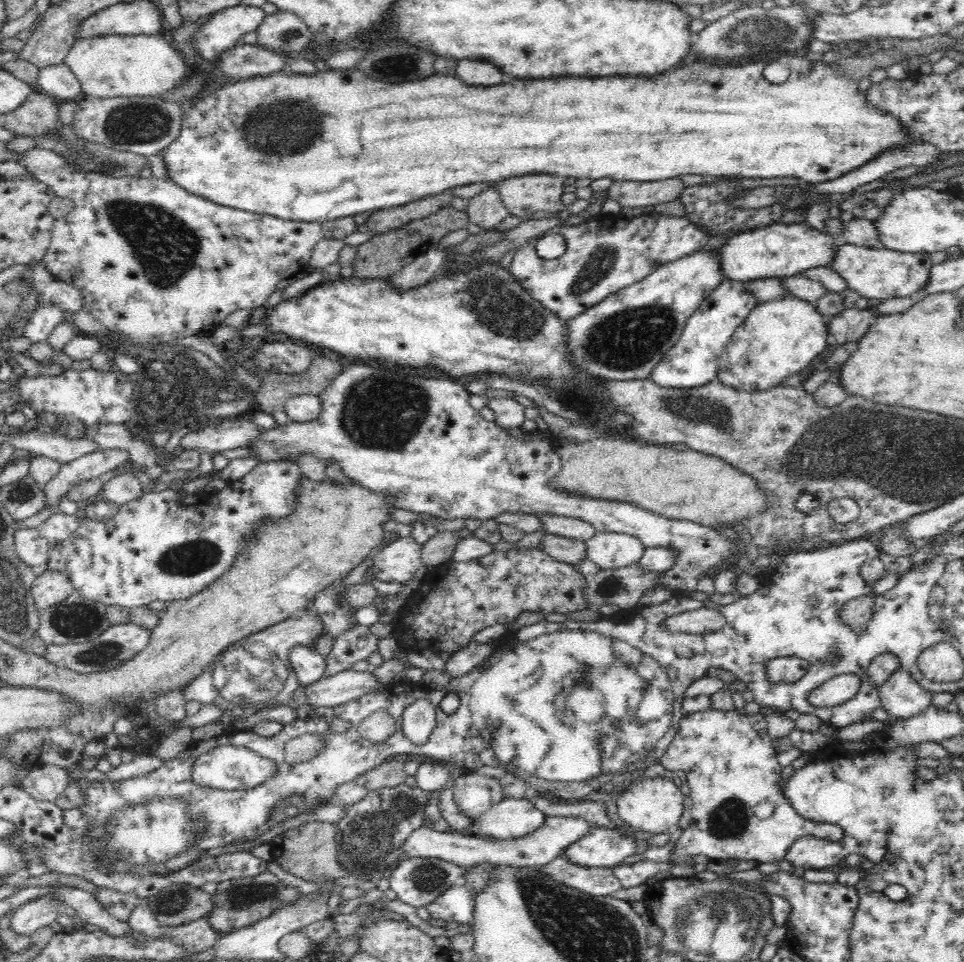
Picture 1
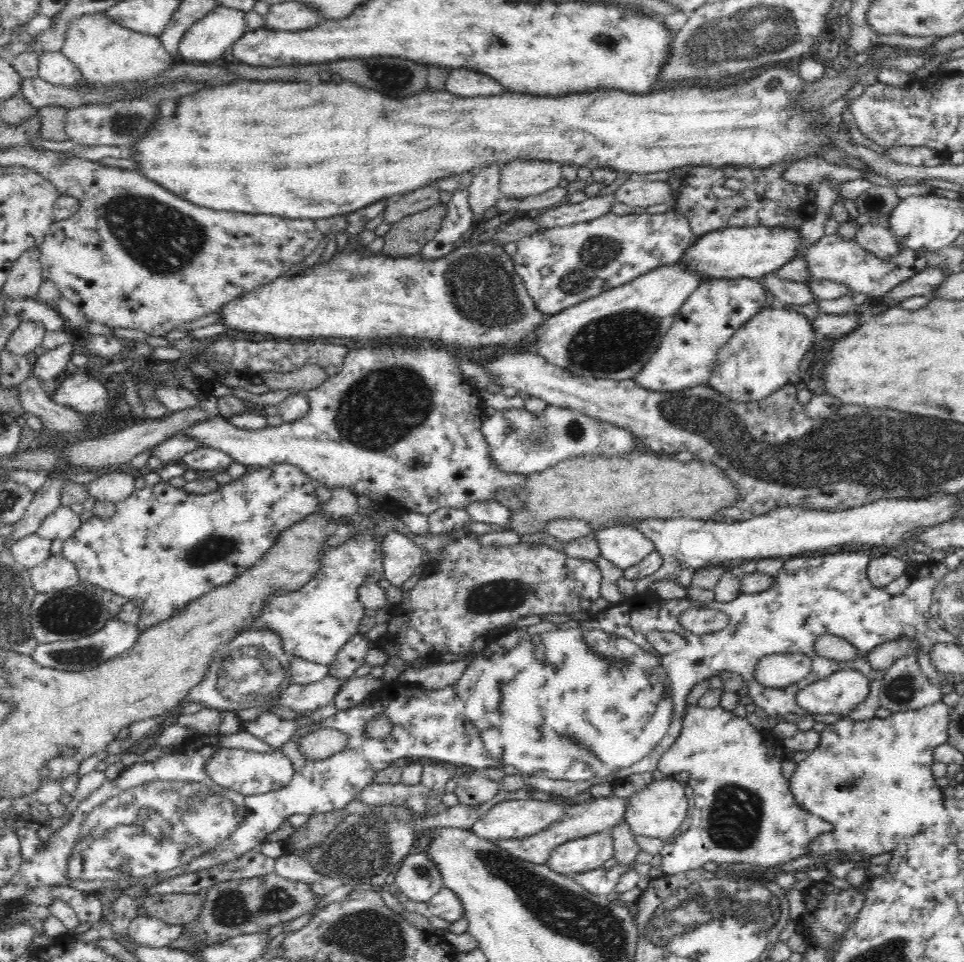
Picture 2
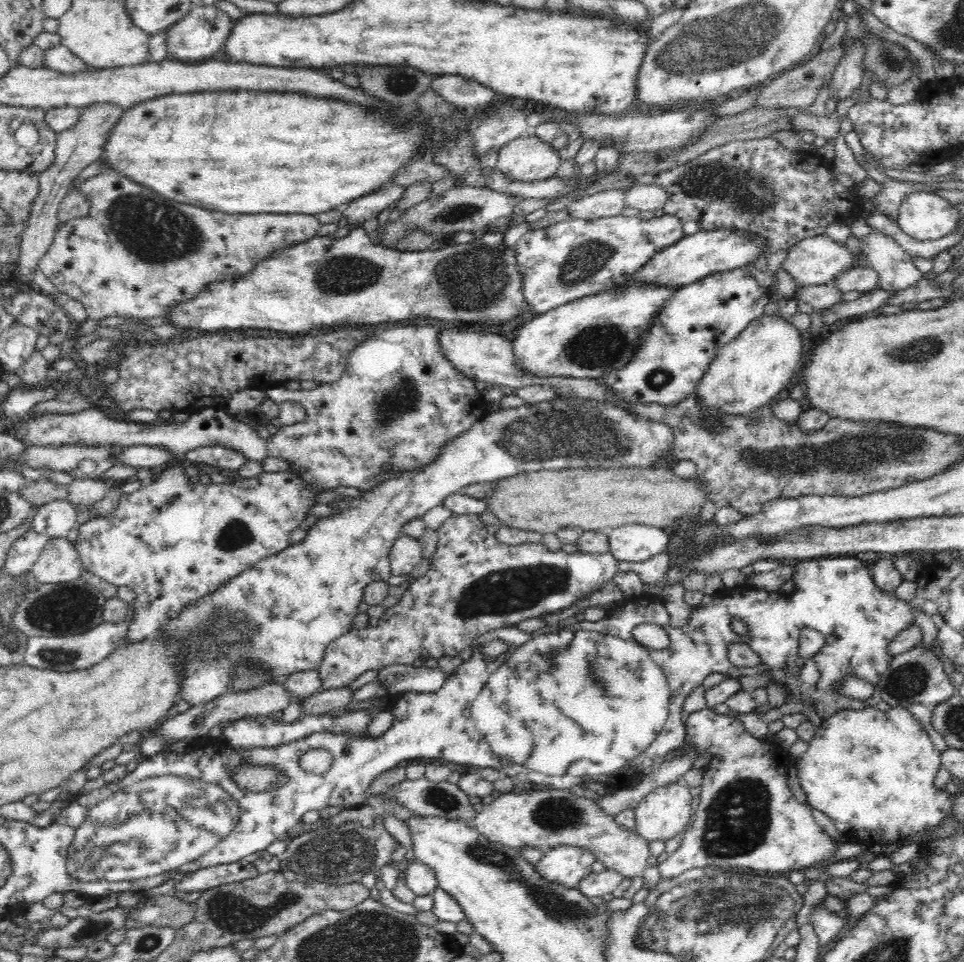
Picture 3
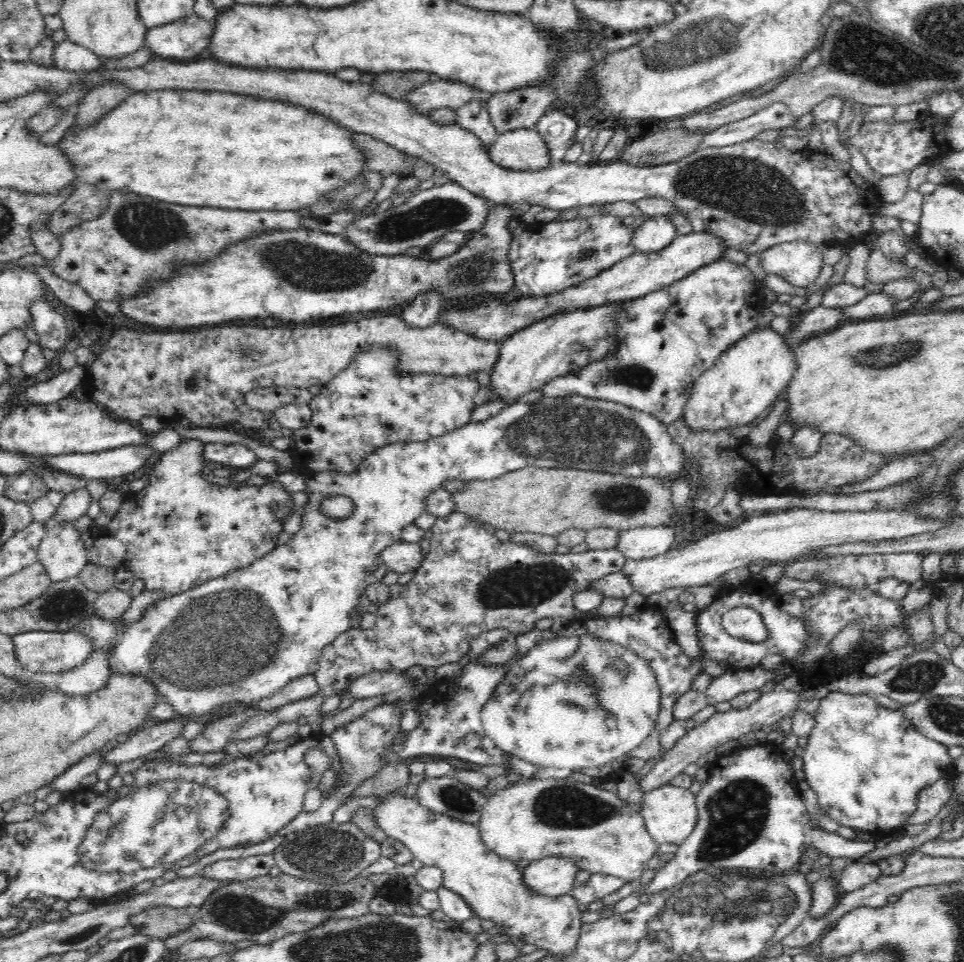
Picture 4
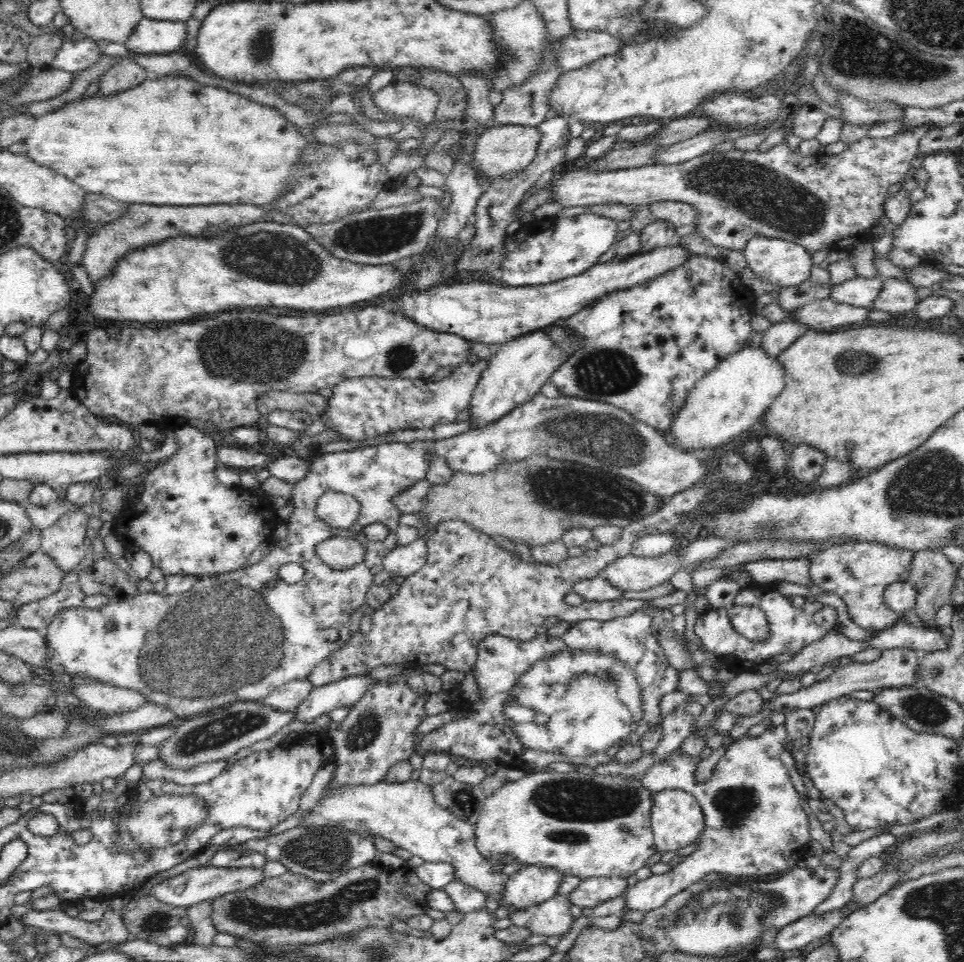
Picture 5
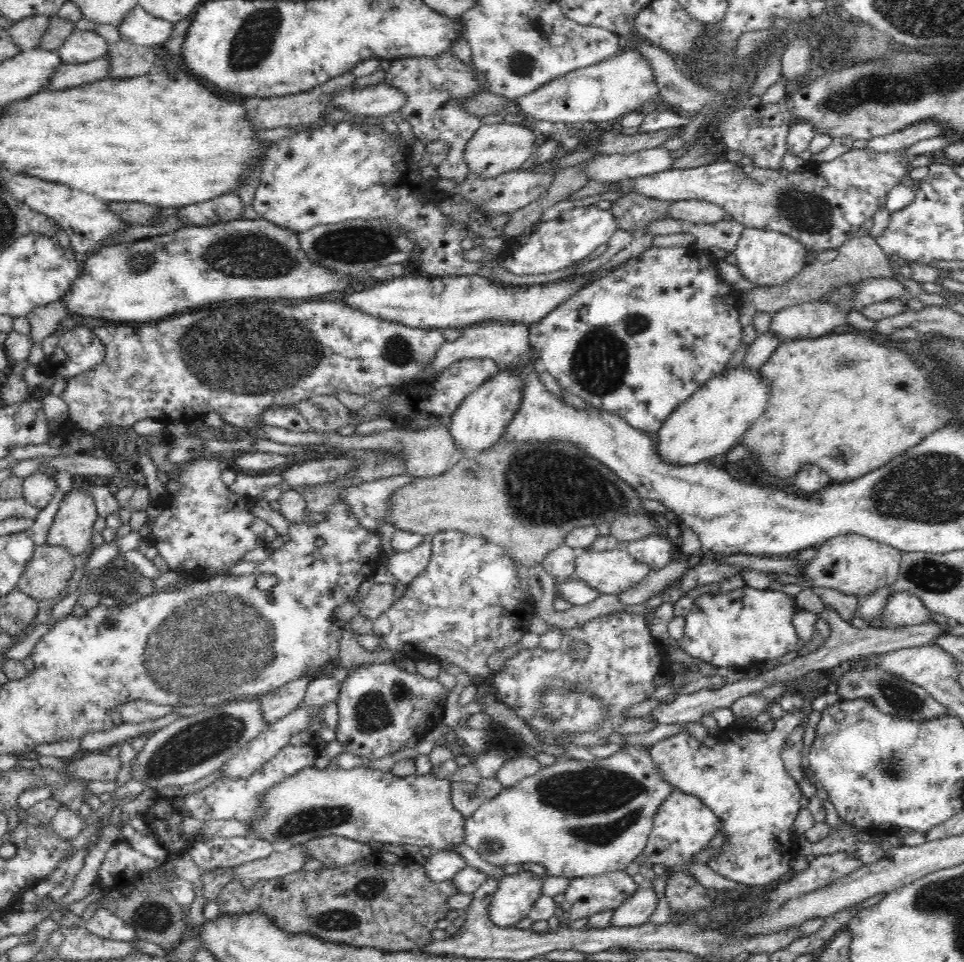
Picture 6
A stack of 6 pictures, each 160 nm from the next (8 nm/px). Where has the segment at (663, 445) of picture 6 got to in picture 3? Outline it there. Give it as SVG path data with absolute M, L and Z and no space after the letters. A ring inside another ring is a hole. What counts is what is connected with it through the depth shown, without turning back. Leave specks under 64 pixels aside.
M763 314L752 322L734 339L720 348L716 358L702 376L694 395L704 407L720 409L731 416L746 416L774 397L784 395L788 382L792 380L802 360L802 336L800 331L778 315Z

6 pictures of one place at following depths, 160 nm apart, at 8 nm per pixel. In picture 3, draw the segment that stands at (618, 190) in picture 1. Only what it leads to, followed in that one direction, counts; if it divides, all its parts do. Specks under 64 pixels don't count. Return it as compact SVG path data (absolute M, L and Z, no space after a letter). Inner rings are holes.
M636 183L624 191L626 206L638 209L640 212L669 207L670 198L664 187L654 184Z

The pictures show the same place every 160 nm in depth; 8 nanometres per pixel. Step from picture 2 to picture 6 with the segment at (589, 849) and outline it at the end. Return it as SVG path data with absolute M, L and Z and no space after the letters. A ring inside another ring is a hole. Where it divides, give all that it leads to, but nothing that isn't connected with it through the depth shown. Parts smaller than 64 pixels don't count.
M530 871L504 875L499 880L498 888L488 908L489 920L496 927L508 928L527 918L536 900L539 900L540 896L543 895L542 884L544 884L544 880L544 877L540 877Z

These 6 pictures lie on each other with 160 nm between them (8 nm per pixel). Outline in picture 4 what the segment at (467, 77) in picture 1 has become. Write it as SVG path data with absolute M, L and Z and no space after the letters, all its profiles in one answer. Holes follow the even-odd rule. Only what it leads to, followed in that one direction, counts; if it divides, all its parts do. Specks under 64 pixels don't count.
M440 78L438 81L426 82L414 88L400 100L410 103L416 111L427 115L431 110L439 108L456 110L472 98L487 102L492 95L491 92L481 91L478 87L471 87L460 81Z

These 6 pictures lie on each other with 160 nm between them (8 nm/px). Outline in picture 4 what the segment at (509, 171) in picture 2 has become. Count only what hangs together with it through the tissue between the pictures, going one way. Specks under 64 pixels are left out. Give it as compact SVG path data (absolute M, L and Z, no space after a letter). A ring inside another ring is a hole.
M535 126L498 134L488 155L497 165L514 171L536 171L552 165L550 151Z

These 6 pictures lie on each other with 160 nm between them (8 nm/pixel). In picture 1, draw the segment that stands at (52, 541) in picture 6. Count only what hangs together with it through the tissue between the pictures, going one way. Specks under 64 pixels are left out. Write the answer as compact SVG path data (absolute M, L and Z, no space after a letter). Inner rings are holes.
M50 570L35 576L31 588L35 607L40 611L64 602L74 592L73 584L67 574Z

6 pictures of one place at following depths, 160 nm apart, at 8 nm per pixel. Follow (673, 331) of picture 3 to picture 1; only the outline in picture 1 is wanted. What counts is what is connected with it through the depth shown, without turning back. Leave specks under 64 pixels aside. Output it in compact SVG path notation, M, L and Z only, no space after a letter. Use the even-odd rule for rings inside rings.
M725 278L694 310L694 314L686 322L680 340L664 354L649 377L664 388L696 388L712 382L718 376L718 358L724 347L730 342L736 328L743 324L758 304L760 302L746 290L744 282Z

